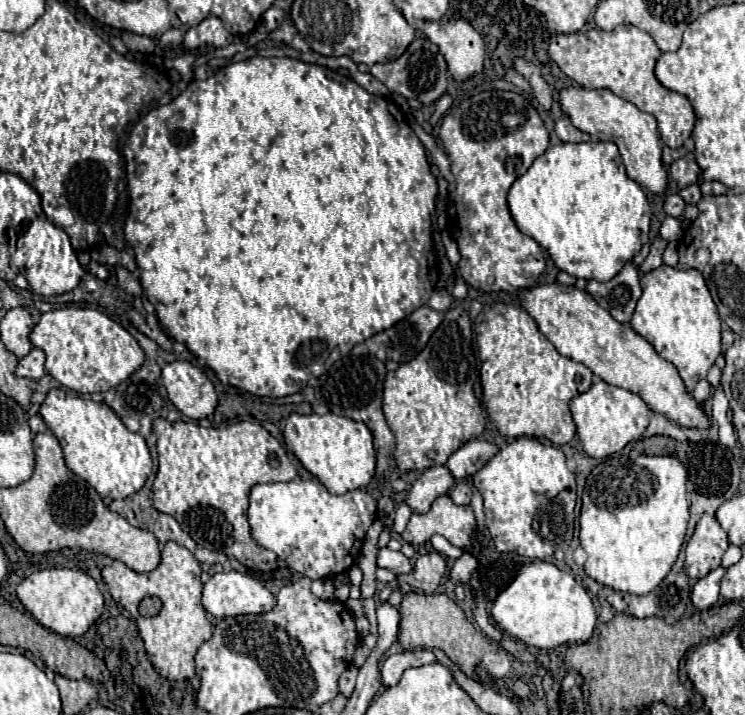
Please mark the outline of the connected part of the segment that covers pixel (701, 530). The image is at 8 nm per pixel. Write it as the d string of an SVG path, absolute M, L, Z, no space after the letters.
M703 514L695 526L691 540L687 542L685 572L691 578L707 576L713 568L719 566L727 546L727 532L721 528L717 518L711 514Z

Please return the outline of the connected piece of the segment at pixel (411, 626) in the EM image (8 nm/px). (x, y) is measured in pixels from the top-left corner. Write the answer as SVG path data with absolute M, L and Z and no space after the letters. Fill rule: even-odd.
M409 592L403 596L403 602L399 606L399 614L401 614L401 624L399 624L399 642L405 650L415 650L415 648L439 648L443 650L449 660L463 670L469 678L489 684L487 678L491 680L499 680L499 678L521 678L521 680L529 680L531 676L527 674L525 662L513 658L505 648L501 648L497 642L485 638L481 632L477 632L477 628L467 620L465 612L455 604L455 600L451 600L447 594L415 594ZM491 652L497 660L497 670L495 674L491 672ZM503 656L507 656L507 670L501 676L501 666L499 662L503 660ZM515 660L519 662L515 666Z

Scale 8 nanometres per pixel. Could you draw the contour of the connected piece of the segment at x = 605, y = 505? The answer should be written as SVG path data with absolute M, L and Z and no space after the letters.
M615 454L587 476L581 506L581 546L589 560L585 572L593 580L621 592L645 596L675 564L689 522L685 492L687 470L675 456Z

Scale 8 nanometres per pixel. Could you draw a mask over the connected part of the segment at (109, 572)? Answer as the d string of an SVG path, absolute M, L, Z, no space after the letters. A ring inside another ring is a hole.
M175 542L165 544L161 564L149 574L137 574L119 560L103 568L103 580L107 582L111 596L133 614L153 668L167 680L191 680L195 676L195 654L213 634L213 624L207 620L207 612L201 606L203 582L199 576L201 566L193 552ZM147 596L157 596L163 602L161 612L153 618L145 618L137 610L139 602Z

